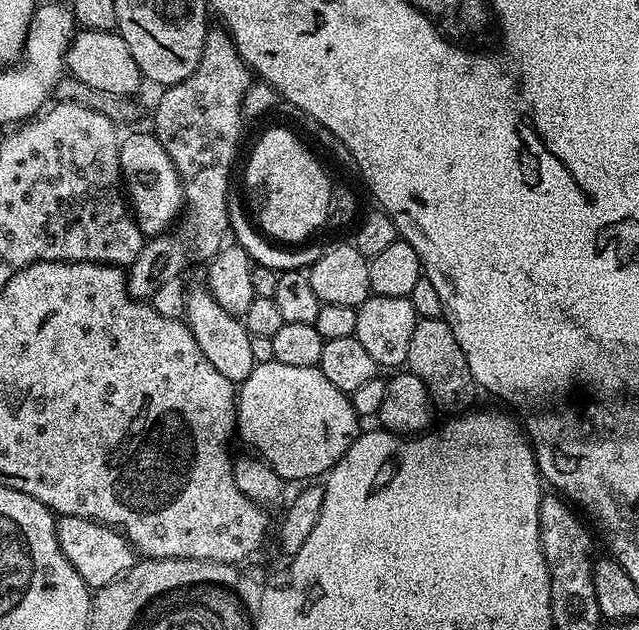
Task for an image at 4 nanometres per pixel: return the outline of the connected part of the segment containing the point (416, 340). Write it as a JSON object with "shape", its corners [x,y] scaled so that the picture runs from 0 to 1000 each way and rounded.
{"shape":[[[653,506],[648,532],[642,535],[642,562],[637,589],[646,590],[670,621],[678,643],[695,657],[720,657],[737,649],[745,635],[748,611],[736,594],[736,579],[729,576],[729,562],[723,562],[723,549],[717,549],[717,537],[710,537],[710,524],[704,524],[700,508]]]}

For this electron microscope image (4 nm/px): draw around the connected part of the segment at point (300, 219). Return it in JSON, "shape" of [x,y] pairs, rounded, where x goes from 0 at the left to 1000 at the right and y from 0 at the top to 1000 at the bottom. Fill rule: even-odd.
{"shape":[[[419,203],[402,219],[401,230],[388,248],[388,262],[382,267],[382,292],[388,297],[387,316],[394,316],[393,335],[401,335],[399,354],[407,368],[427,383],[463,390],[480,383],[487,368],[509,360],[521,287],[513,287],[513,279],[507,275],[505,263],[495,256],[493,244],[454,205]]]}

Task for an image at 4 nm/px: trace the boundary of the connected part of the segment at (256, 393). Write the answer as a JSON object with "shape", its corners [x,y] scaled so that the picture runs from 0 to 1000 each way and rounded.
{"shape":[[[424,571],[415,578],[402,578],[396,584],[394,592],[380,603],[374,611],[372,627],[369,630],[369,673],[368,684],[376,686],[376,692],[396,711],[399,722],[421,737],[433,752],[448,765],[457,762],[469,762],[468,765],[488,765],[496,759],[505,757],[520,748],[520,743],[541,721],[541,714],[554,700],[557,700],[560,687],[567,679],[565,662],[559,660],[554,644],[551,643],[546,624],[529,619],[529,613],[523,613],[523,606],[516,606],[516,600],[510,600],[510,594],[501,590],[499,583],[480,584],[479,581],[441,581],[441,575]]]}

